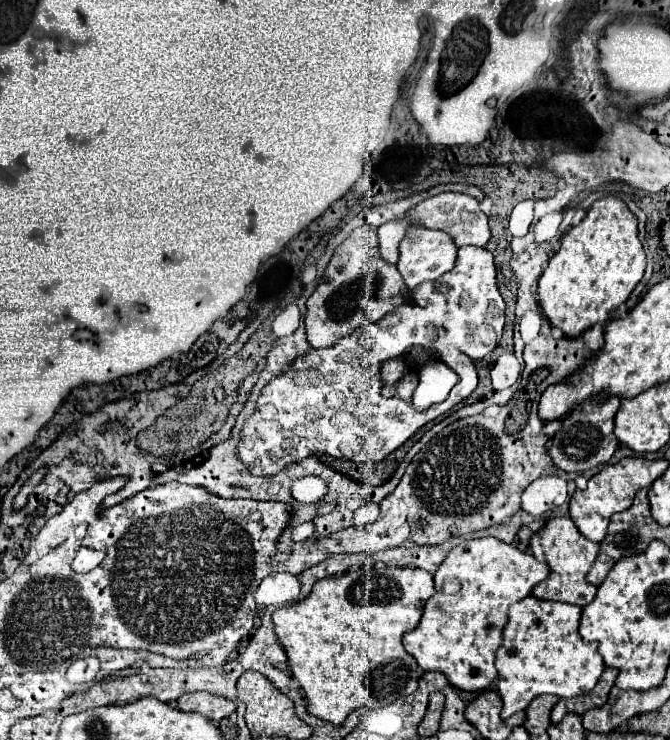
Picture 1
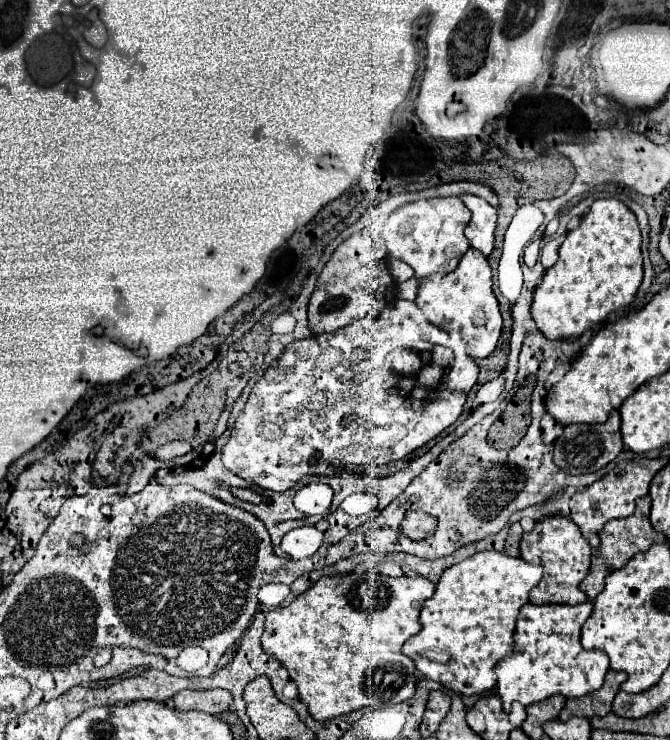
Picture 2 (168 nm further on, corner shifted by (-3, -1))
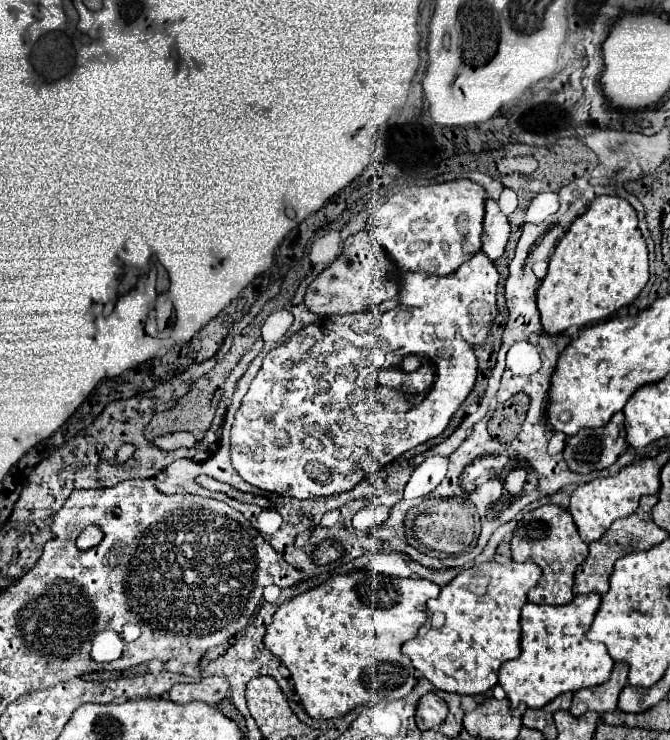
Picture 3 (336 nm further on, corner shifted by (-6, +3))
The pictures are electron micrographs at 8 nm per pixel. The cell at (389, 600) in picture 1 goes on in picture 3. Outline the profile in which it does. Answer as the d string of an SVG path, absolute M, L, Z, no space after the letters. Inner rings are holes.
M371 570L333 576L325 584L281 604L273 614L273 622L267 626L263 644L287 666L301 706L315 720L345 716L349 710L367 702L399 700L407 696L417 682L415 668L411 660L401 654L401 646L425 624L425 604L429 598L437 598L439 590L437 584L423 578L393 578Z

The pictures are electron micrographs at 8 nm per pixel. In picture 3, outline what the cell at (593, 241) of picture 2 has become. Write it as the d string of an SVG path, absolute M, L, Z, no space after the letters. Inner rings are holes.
M597 196L587 212L579 216L569 232L559 240L551 260L549 272L537 290L537 308L541 314L541 324L549 334L561 334L571 326L587 326L607 320L613 312L629 306L649 280L647 264L647 244L637 228L637 214L633 206L619 196Z

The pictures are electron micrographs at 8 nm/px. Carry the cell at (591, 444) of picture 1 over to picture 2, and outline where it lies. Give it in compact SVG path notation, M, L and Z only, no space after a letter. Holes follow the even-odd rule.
M612 410L602 424L572 424L564 426L564 434L554 442L554 464L570 474L590 474L612 462L624 450L620 436L620 412Z

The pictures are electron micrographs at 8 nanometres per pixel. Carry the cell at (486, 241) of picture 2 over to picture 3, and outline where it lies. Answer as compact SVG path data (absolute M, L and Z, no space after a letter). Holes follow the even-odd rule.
M487 200L485 204L485 232L483 232L483 252L491 258L497 260L511 236L511 226L507 216L499 210L495 200Z

